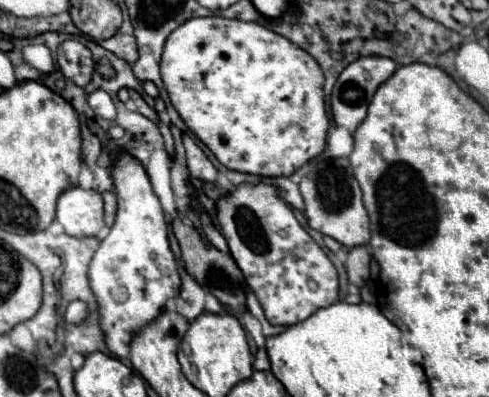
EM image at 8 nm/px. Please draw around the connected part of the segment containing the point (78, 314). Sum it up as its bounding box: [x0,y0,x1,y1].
[64,301,88,325]

